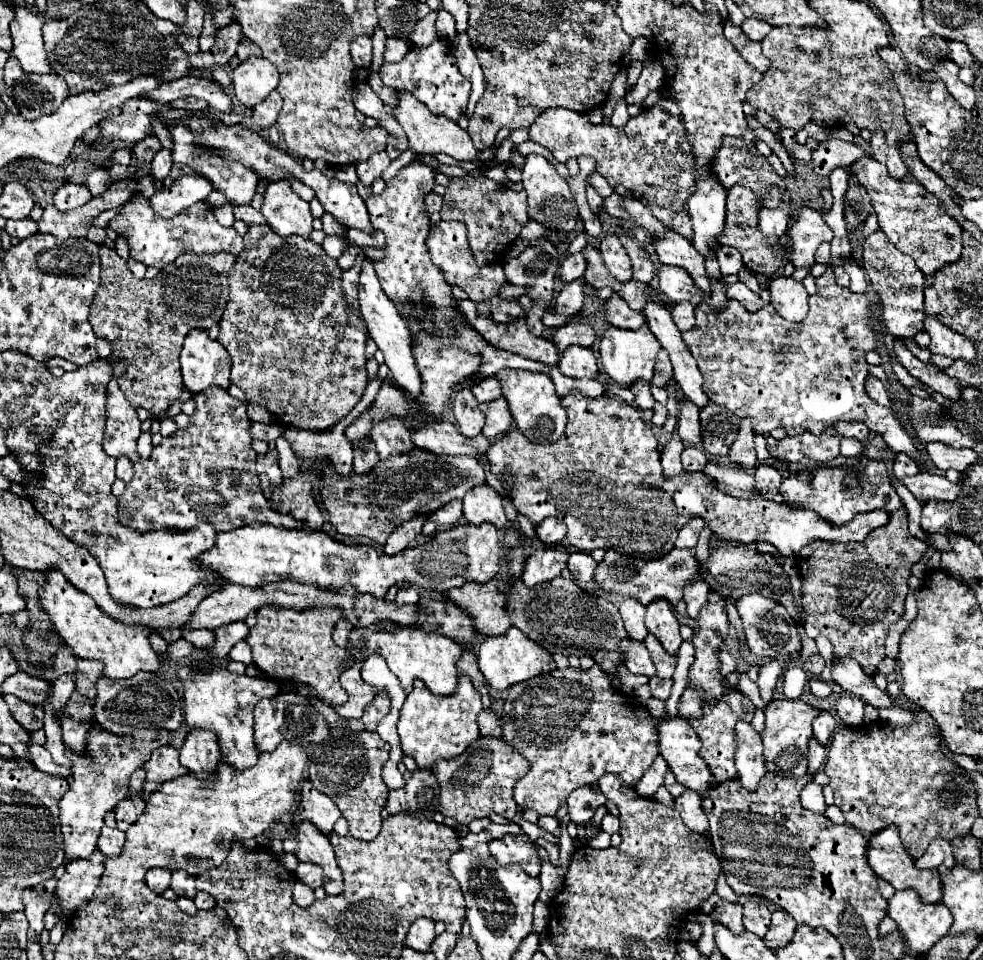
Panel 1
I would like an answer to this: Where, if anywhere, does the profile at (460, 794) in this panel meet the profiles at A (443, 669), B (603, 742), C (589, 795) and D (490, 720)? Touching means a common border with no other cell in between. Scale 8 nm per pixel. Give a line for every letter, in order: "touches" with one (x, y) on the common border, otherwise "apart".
A: apart
B: touches (526, 760)
C: apart
D: touches (490, 735)

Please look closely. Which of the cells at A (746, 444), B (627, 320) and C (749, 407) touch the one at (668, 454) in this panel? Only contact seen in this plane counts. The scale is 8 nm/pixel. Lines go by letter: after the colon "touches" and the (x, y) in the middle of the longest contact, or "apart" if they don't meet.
A: apart
B: apart
C: apart

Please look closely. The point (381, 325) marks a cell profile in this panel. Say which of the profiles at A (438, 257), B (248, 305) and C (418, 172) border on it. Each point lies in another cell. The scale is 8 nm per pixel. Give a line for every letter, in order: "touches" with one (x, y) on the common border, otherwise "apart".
A: apart
B: touches (365, 326)
C: touches (390, 299)

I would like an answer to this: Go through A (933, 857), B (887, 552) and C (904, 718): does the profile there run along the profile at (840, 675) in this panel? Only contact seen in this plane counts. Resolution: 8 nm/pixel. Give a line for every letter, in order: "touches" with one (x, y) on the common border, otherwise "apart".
A: apart
B: touches (855, 661)
C: touches (885, 707)

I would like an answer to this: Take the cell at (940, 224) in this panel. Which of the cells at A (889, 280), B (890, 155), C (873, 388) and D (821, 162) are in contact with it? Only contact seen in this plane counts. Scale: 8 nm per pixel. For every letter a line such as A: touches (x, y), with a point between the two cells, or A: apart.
A: touches (900, 251)
B: touches (885, 167)
C: apart
D: touches (857, 160)

